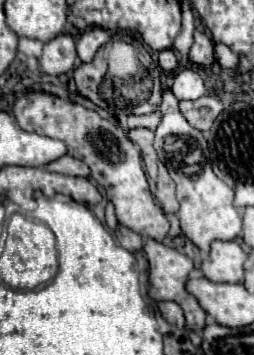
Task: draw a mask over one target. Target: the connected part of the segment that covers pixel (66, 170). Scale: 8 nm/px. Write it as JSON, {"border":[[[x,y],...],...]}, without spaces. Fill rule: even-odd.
{"border":[[[62,156],[62,158],[58,158],[58,160],[54,160],[54,162],[50,162],[48,166],[44,166],[48,172],[58,172],[58,174],[68,174],[68,176],[88,176],[90,174],[90,170],[88,170],[88,166],[82,162],[82,160],[78,160],[78,158],[72,158],[72,156]]]}

